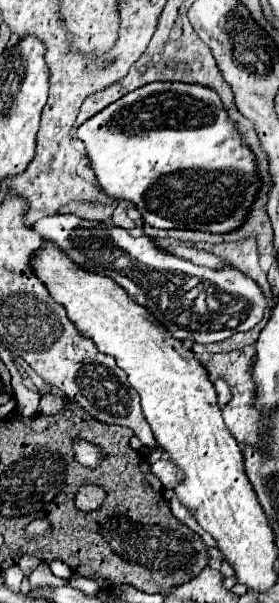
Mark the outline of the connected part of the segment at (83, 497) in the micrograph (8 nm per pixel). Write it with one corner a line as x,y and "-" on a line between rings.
84,486
76,494
76,506
84,512
96,510
104,502
104,488
94,488
94,486

